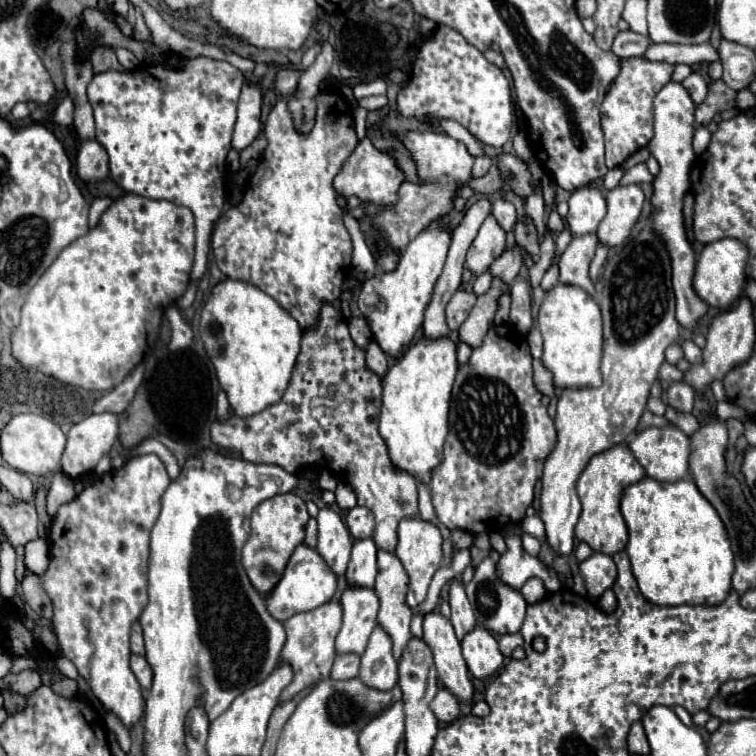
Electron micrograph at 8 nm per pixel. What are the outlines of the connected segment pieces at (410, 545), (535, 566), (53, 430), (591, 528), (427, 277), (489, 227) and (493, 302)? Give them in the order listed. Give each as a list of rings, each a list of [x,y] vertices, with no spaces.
[[[413,517],[413,519],[403,519],[399,523],[399,529],[397,529],[397,549],[395,549],[395,555],[397,559],[401,561],[407,577],[409,577],[409,591],[411,595],[407,595],[405,603],[413,609],[417,607],[419,603],[425,601],[427,597],[427,589],[429,589],[429,583],[431,583],[431,577],[433,573],[439,569],[441,561],[443,561],[443,551],[441,551],[441,533],[439,529],[433,525],[433,523],[427,523],[427,521],[421,521],[419,517]]]
[[[505,535],[505,543],[507,543],[507,553],[503,553],[501,559],[497,561],[497,575],[501,577],[501,581],[505,581],[505,585],[519,591],[527,579],[539,577],[545,581],[549,593],[561,589],[561,581],[557,573],[547,565],[543,565],[537,557],[525,553],[519,537]]]
[[[23,413],[23,415],[15,415],[1,431],[1,453],[3,453],[3,459],[13,469],[27,475],[45,477],[61,469],[61,453],[65,451],[65,441],[67,441],[67,435],[61,431],[59,425],[55,425],[53,421],[41,415]]]
[[[625,443],[591,457],[591,461],[587,463],[585,471],[577,481],[577,495],[583,509],[575,525],[575,537],[579,541],[585,541],[593,551],[605,555],[615,555],[617,551],[623,551],[627,545],[627,525],[619,509],[621,495],[629,485],[641,481],[643,477],[645,469],[637,463],[637,459],[633,457],[631,449]]]
[[[445,219],[433,221],[423,233],[419,233],[407,245],[407,249],[399,257],[395,271],[375,273],[371,279],[363,283],[357,303],[367,319],[375,343],[381,347],[385,355],[397,359],[413,341],[417,329],[423,323],[423,311],[431,299],[437,277],[443,271],[449,243],[451,235],[447,231],[447,221]]]
[[[489,215],[483,221],[483,225],[481,225],[481,229],[479,229],[467,257],[465,257],[465,267],[473,275],[481,275],[481,273],[485,273],[489,269],[489,265],[503,251],[505,251],[505,231],[495,221],[495,217]]]
[[[495,277],[491,289],[485,295],[477,297],[477,303],[475,303],[473,311],[469,313],[465,323],[459,327],[459,341],[461,343],[467,343],[473,349],[477,345],[481,345],[485,333],[493,325],[493,315],[497,311],[497,299],[503,291],[507,291],[507,285],[501,279]]]

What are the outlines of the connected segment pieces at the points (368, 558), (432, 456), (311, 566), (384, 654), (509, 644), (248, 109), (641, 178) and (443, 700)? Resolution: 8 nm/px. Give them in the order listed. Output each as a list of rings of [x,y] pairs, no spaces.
[[[373,539],[353,543],[349,567],[345,573],[349,587],[373,587],[377,577],[377,547]]]
[[[421,339],[391,365],[383,379],[379,433],[387,443],[391,463],[425,485],[429,485],[433,469],[443,461],[443,445],[449,431],[449,399],[457,369],[457,347],[451,339]]]
[[[301,543],[293,551],[293,555],[285,567],[285,573],[281,575],[281,581],[273,587],[273,593],[265,595],[265,605],[267,605],[269,613],[273,617],[277,617],[277,621],[283,623],[297,613],[305,613],[305,611],[311,611],[311,609],[327,603],[335,595],[335,589],[337,589],[335,573],[329,569],[329,565],[321,559],[321,555],[315,549],[309,549],[305,543]]]
[[[379,625],[373,629],[367,649],[361,655],[361,671],[357,677],[379,691],[389,691],[397,685],[399,675],[397,661],[391,655],[391,639]]]
[[[515,633],[515,635],[501,635],[499,637],[499,649],[501,649],[501,653],[505,657],[511,657],[513,649],[521,647],[521,645],[523,645],[523,637],[519,633]]]
[[[243,85],[237,107],[237,123],[231,141],[235,151],[243,151],[245,147],[249,147],[261,133],[261,101],[263,99],[259,85]]]
[[[639,163],[635,165],[633,169],[625,171],[625,175],[621,177],[619,185],[633,185],[633,183],[651,183],[655,177],[649,173],[647,165],[645,163]]]
[[[441,689],[441,691],[435,695],[435,699],[431,701],[429,707],[431,707],[431,711],[435,713],[435,717],[437,717],[441,723],[453,723],[453,721],[459,717],[459,713],[461,713],[457,697],[455,697],[453,693],[449,693],[447,689]]]

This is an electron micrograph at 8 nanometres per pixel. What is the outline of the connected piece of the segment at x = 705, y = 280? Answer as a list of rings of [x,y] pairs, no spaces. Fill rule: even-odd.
[[[721,239],[715,243],[707,243],[703,247],[703,251],[697,257],[697,265],[695,265],[695,277],[693,277],[693,289],[695,293],[711,307],[717,309],[729,309],[731,305],[737,303],[737,299],[743,295],[743,287],[747,283],[745,277],[745,263],[747,263],[749,251],[745,247],[745,243],[737,241],[737,239]]]

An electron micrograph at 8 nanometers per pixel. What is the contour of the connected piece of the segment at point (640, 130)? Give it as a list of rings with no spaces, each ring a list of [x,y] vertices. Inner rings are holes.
[[[631,57],[621,61],[621,73],[609,87],[601,103],[601,125],[605,133],[605,157],[607,167],[619,167],[629,155],[647,147],[653,137],[653,97],[657,91],[671,81],[673,65],[645,61],[641,57]]]

